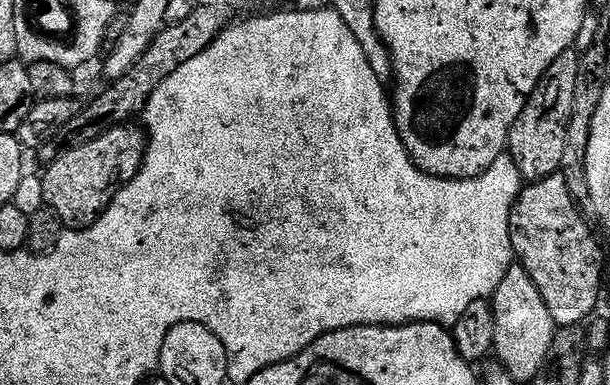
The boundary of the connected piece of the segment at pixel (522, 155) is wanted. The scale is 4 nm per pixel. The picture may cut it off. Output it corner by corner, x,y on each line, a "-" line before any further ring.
553,65
538,81
524,112
514,121
508,134
506,154
520,171
521,180
535,181
557,174
564,165
564,132
572,114
576,79
564,65

